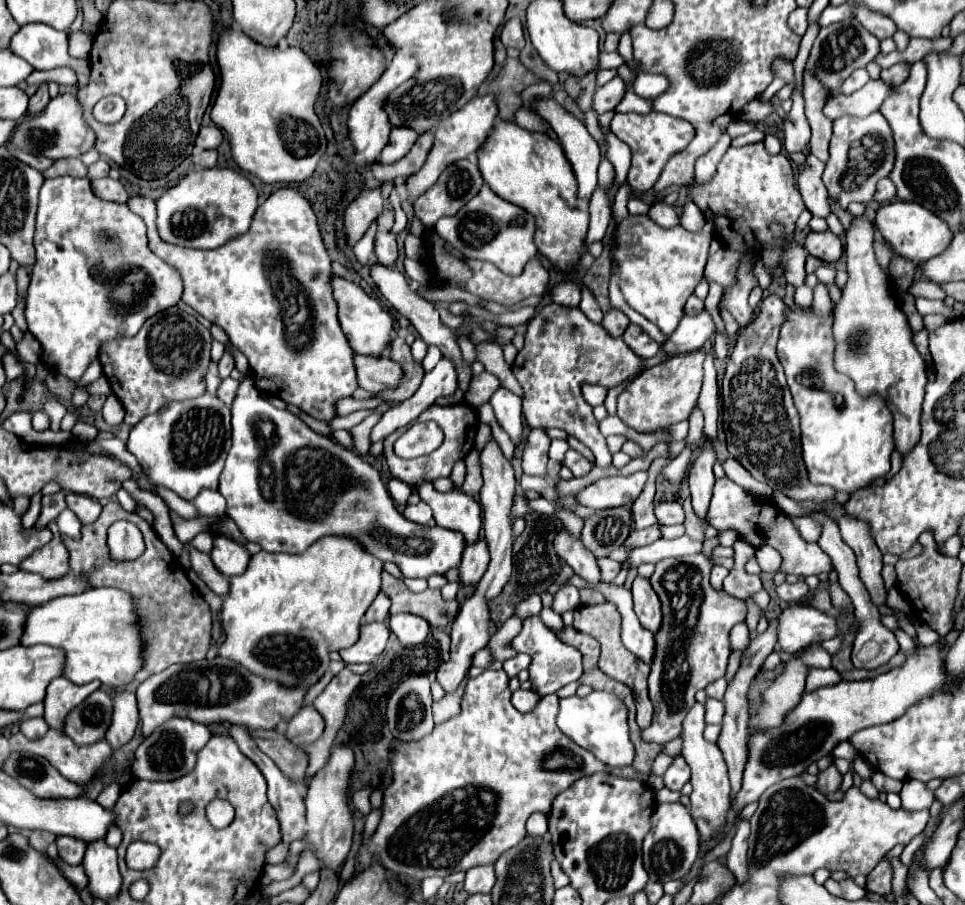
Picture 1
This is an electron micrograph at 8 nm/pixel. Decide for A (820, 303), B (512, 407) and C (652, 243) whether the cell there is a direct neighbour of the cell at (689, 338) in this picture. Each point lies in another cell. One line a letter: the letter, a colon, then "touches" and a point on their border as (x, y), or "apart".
A: apart
B: apart
C: touches (676, 327)

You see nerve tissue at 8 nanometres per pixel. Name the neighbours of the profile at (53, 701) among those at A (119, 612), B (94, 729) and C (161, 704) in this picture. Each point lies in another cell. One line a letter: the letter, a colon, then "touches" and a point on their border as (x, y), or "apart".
A: touches (81, 684)
B: touches (77, 705)
C: apart

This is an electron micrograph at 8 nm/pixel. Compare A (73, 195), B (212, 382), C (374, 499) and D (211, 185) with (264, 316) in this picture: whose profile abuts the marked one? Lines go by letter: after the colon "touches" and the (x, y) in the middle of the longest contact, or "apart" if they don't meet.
A: touches (152, 251)
B: apart
C: touches (258, 387)
D: touches (194, 247)

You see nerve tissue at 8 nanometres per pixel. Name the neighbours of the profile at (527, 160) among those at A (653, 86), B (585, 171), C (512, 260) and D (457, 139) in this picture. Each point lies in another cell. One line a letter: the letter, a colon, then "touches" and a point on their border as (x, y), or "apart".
A: apart
B: touches (573, 175)
C: touches (519, 207)
D: touches (486, 137)

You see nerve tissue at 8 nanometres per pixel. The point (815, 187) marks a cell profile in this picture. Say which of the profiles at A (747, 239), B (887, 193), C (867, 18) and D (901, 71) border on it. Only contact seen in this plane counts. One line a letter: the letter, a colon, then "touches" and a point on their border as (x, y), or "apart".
A: touches (799, 190)
B: apart
C: apart
D: apart

